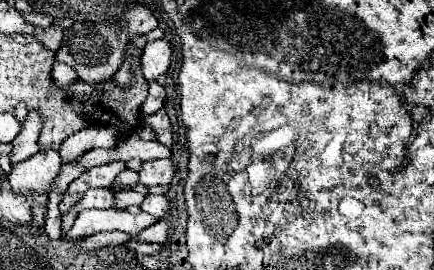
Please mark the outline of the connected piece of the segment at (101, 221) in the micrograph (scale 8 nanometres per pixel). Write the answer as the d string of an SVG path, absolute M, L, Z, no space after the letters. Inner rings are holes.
M82 210L74 226L68 230L68 238L84 238L104 230L120 230L136 236L154 222L156 218L143 211L130 214L126 210Z

